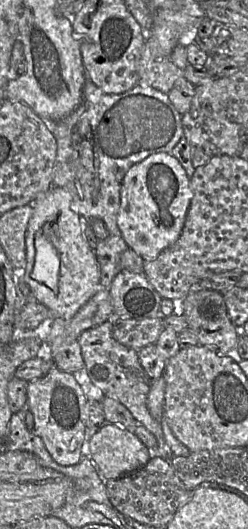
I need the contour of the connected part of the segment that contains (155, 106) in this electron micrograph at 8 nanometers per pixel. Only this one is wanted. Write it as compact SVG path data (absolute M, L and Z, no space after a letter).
M87 78L80 105L66 118L49 123L49 130L57 143L52 187L66 189L71 195L71 208L75 213L87 220L101 219L108 230L107 238L98 240L94 253L100 269L100 286L109 287L109 292L113 279L121 271L120 257L128 249L117 225L124 176L133 165L149 155L171 153L183 137L181 118L167 93L144 83L121 94L107 94Z

